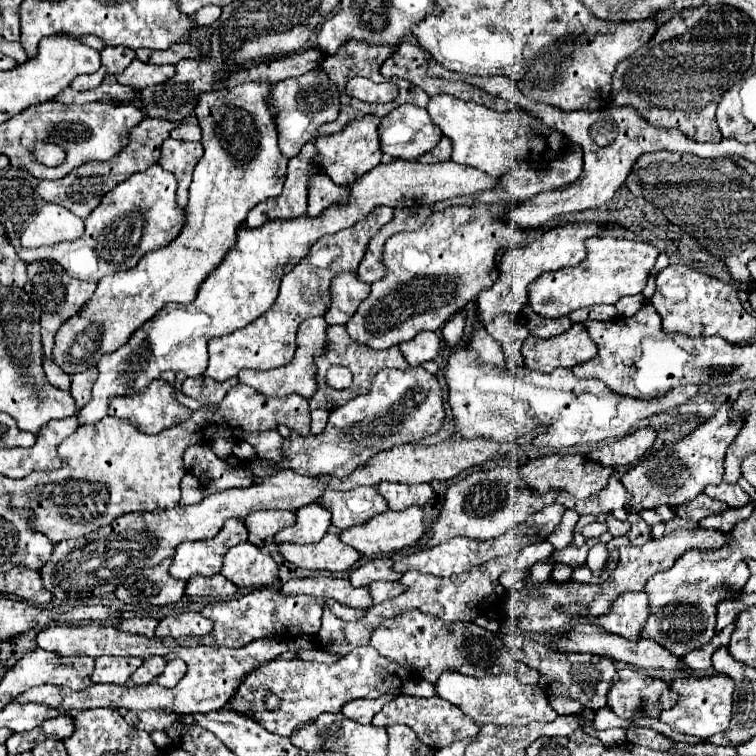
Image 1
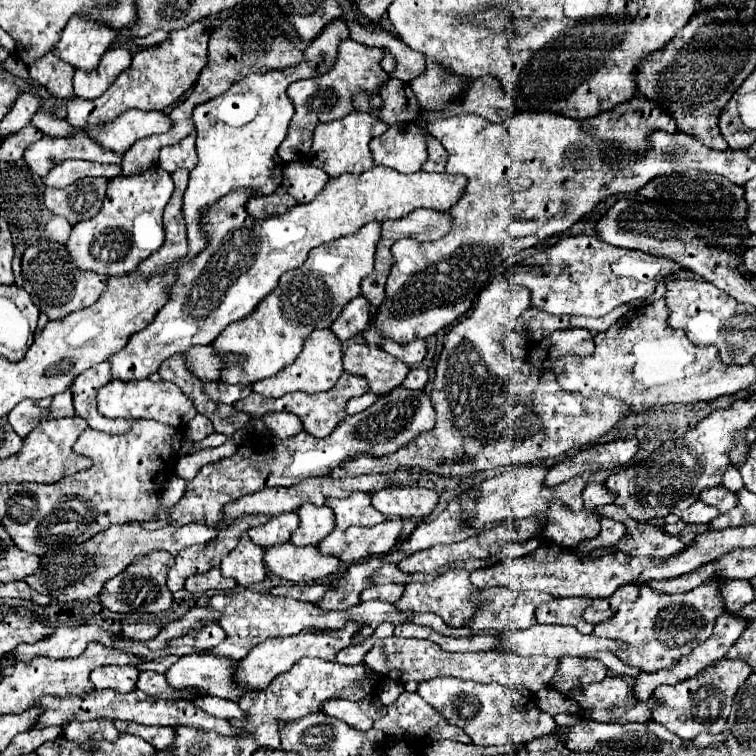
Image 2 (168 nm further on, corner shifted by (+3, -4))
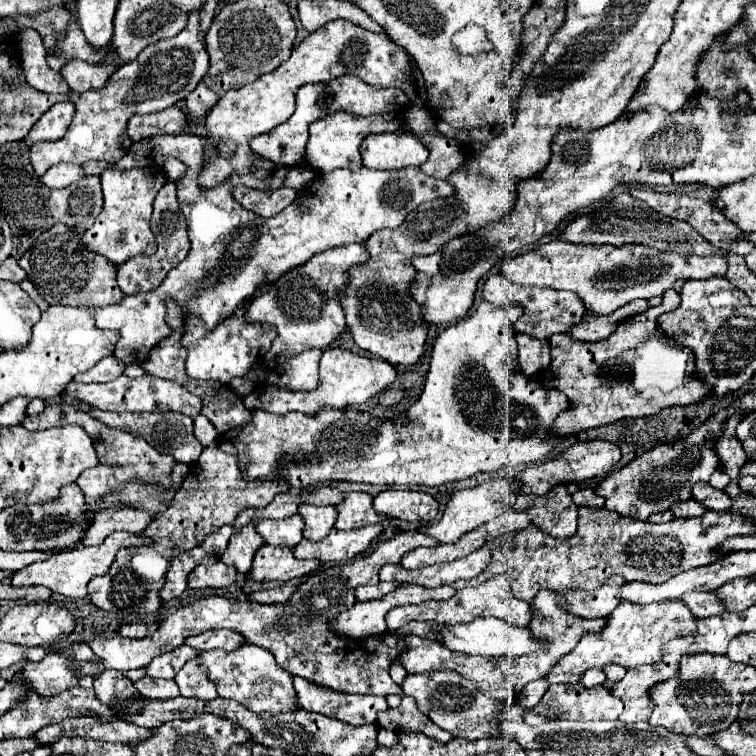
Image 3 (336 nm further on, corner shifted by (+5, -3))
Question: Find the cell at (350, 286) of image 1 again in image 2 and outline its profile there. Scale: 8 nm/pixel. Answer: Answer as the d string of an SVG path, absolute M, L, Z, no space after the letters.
M357 296L355 300L351 300L351 304L347 304L339 320L335 320L335 324L331 326L331 332L341 342L355 338L369 326L369 310L371 310L371 304L367 304L363 296Z

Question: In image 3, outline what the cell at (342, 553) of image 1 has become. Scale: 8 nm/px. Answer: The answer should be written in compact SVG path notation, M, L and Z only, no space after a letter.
M263 545L253 559L253 569L249 577L255 581L289 581L295 577L305 577L321 569L319 559L301 561L293 555L291 547Z

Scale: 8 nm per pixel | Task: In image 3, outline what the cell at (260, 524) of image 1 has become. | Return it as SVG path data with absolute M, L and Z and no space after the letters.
M291 515L291 517L279 519L279 521L261 519L255 529L265 539L265 543L269 543L269 545L295 547L303 539L301 537L301 529L303 529L301 515Z

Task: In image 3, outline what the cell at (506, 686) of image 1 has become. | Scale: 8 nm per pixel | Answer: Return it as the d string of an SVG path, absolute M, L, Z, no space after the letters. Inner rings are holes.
M437 671L429 675L407 675L403 681L403 693L413 697L421 713L425 713L441 729L469 741L501 737L497 723L523 721L523 715L527 713L517 701L497 701L493 697L487 697L483 691L477 691L475 683L469 683L469 679L453 671ZM497 703L499 703L499 717L497 717Z

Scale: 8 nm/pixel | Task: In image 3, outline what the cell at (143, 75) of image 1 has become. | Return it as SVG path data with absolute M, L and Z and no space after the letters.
M198 11L189 13L187 27L171 37L161 39L155 45L145 47L135 61L121 65L103 89L79 93L75 99L75 117L65 137L57 141L41 141L31 145L29 159L37 175L43 175L51 165L61 161L85 163L89 159L105 159L109 163L119 161L131 147L125 135L125 123L131 115L155 113L165 107L183 101L201 81L209 69L209 55L199 37L200 17Z

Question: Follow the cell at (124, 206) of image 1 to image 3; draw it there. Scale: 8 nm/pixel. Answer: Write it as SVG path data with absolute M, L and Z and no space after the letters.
M143 167L143 169L107 169L101 175L103 187L103 211L97 215L91 229L83 233L83 243L89 251L103 255L109 263L121 265L131 257L137 255L153 255L157 251L157 241L151 231L151 211L157 191L167 183L165 175L157 167Z

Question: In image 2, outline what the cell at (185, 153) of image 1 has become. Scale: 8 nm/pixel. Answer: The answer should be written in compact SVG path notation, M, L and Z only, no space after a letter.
M173 172L171 174L175 182L173 196L169 204L165 206L163 214L163 228L165 228L165 244L157 250L157 254L151 254L149 260L141 260L137 266L137 272L145 278L155 276L155 272L163 272L167 264L177 262L189 252L187 244L187 230L185 230L185 220L183 220L183 192L187 188L189 172Z

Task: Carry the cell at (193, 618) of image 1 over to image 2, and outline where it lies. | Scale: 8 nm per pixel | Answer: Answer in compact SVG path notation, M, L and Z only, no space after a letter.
M211 624L211 628L203 628L203 632L191 632L191 636L181 636L179 640L171 640L169 646L181 646L187 644L199 650L205 648L215 648L225 640L225 630L219 624Z

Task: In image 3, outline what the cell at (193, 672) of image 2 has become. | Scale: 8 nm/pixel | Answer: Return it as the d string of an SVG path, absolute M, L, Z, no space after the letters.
M245 643L237 651L203 651L197 655L197 663L207 671L211 683L215 683L219 697L235 699L249 711L291 711L297 707L293 689L293 675L275 663L271 651Z

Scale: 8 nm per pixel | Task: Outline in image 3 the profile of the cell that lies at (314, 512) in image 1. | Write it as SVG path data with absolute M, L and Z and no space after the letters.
M301 505L299 515L305 521L303 529L303 539L309 541L321 541L325 535L333 529L335 519L337 519L337 509L333 505L327 507L315 507L315 505Z

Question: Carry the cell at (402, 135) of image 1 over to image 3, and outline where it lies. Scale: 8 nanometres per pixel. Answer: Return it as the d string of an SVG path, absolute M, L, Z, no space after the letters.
M405 127L393 133L369 135L361 143L363 165L369 169L405 169L427 161L427 147Z

